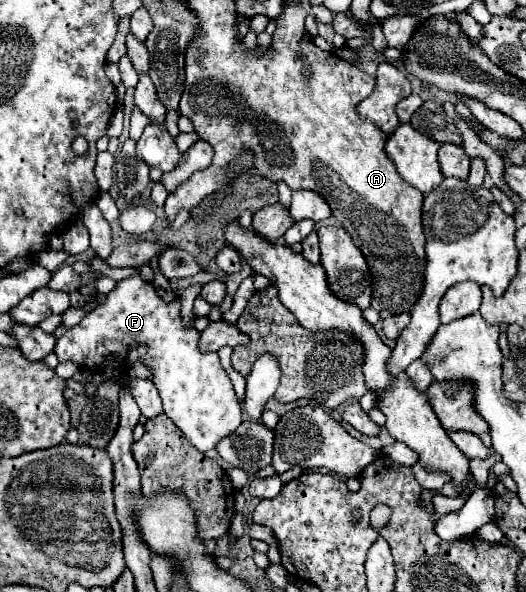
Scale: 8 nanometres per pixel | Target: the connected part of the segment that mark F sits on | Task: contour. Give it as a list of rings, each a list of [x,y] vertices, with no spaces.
[[[127,278],[117,282],[117,286],[103,298],[97,308],[91,310],[77,326],[69,328],[55,346],[55,354],[59,362],[73,362],[83,370],[89,372],[101,372],[105,370],[105,360],[107,356],[117,358],[117,368],[119,370],[129,370],[129,358],[133,354],[133,362],[143,360],[143,364],[151,370],[151,382],[159,390],[161,402],[163,402],[163,412],[173,420],[173,424],[187,436],[187,440],[199,450],[207,452],[211,450],[223,436],[231,434],[241,424],[241,402],[237,400],[233,392],[233,384],[227,378],[225,370],[221,368],[219,356],[211,352],[201,352],[199,350],[199,338],[201,332],[185,326],[181,318],[181,304],[179,300],[165,302],[155,286],[151,282],[145,282],[143,278]]]

